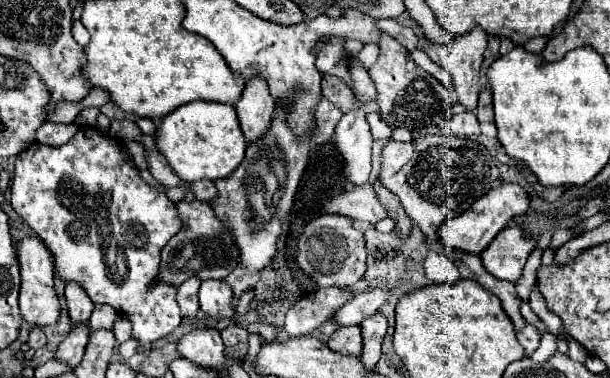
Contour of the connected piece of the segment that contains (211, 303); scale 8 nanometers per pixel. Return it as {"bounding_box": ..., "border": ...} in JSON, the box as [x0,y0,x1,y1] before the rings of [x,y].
{"bounding_box":[198,280,232,318],"border":[[[206,280],[198,292],[200,310],[212,318],[232,318],[232,290],[224,280]]]}

